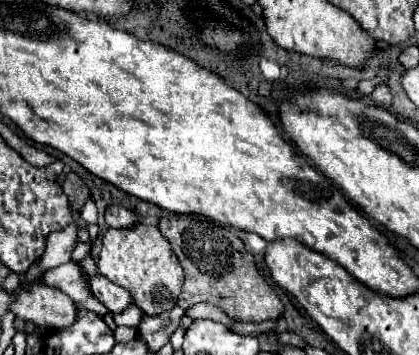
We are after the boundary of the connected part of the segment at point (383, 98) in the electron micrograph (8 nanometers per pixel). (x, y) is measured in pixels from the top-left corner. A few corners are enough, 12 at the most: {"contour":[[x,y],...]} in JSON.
{"contour":[[376,86],[370,98],[376,106],[390,106],[390,90]]}

